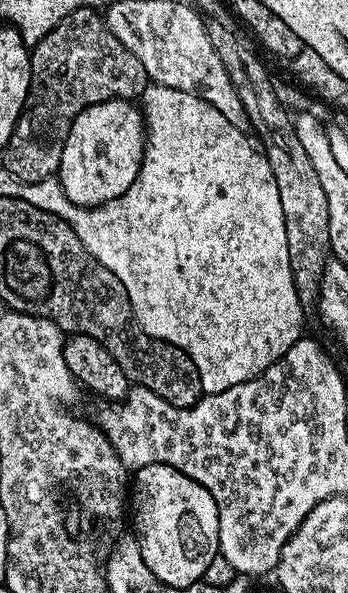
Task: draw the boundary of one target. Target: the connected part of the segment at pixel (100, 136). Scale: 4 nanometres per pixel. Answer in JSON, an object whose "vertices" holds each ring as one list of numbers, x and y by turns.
{"vertices":[[104,100,100,104,89,104,70,121,64,136,58,179,66,198,70,198,70,202,80,208,96,208,99,204,108,204,114,198,126,194,126,190,130,190,136,181,140,163,144,161,145,139,144,114,133,101]]}

